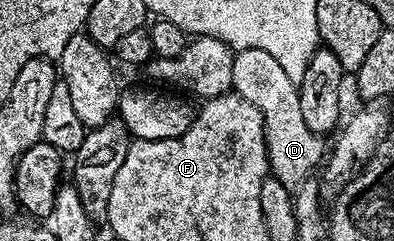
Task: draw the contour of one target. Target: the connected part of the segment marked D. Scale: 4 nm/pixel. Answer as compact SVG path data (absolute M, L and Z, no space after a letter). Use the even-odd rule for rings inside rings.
M241 50L235 52L232 64L233 82L231 87L236 96L245 98L245 102L251 102L257 108L265 126L265 146L267 147L267 167L270 175L278 179L287 187L295 190L306 180L312 179L315 167L322 165L325 160L323 154L324 137L309 130L305 121L301 118L299 103L299 89L297 85L285 74L284 68L278 64L277 58L271 57L266 50Z

